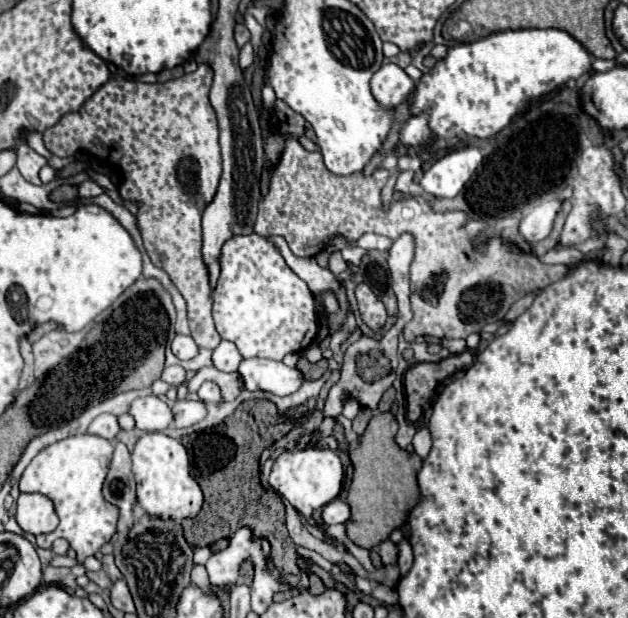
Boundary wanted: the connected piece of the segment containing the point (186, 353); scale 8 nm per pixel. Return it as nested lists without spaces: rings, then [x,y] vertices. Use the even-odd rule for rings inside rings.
[[[177,335],[177,337],[173,339],[173,343],[171,343],[171,349],[173,349],[173,353],[175,353],[179,359],[193,359],[193,357],[197,357],[197,353],[199,353],[197,343],[195,343],[193,337],[189,337],[189,335]]]

